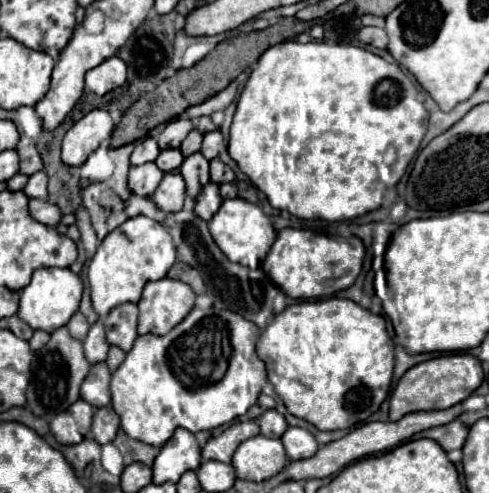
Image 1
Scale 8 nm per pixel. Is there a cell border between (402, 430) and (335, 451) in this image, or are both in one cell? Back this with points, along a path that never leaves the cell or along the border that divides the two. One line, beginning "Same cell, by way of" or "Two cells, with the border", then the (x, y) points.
Same cell, by way of (337, 445)

